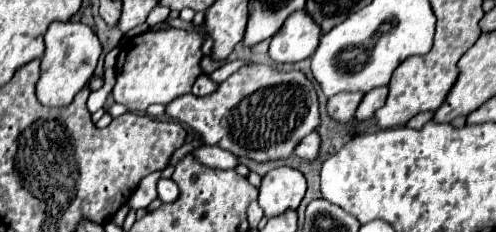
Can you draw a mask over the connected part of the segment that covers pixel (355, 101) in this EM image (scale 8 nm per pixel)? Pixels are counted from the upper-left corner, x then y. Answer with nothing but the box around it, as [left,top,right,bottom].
[327,92,363,124]

